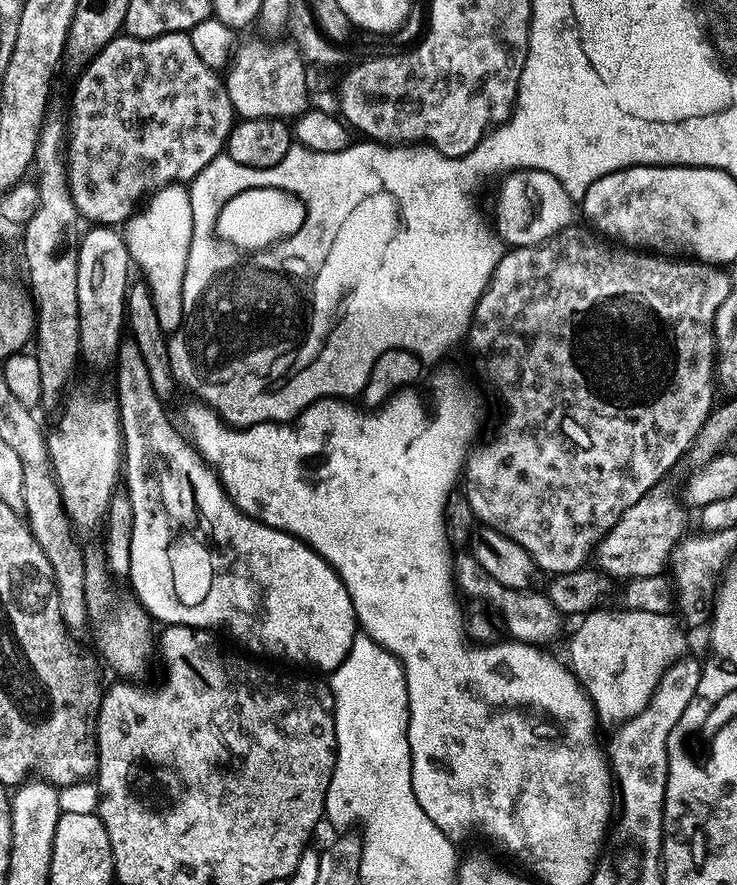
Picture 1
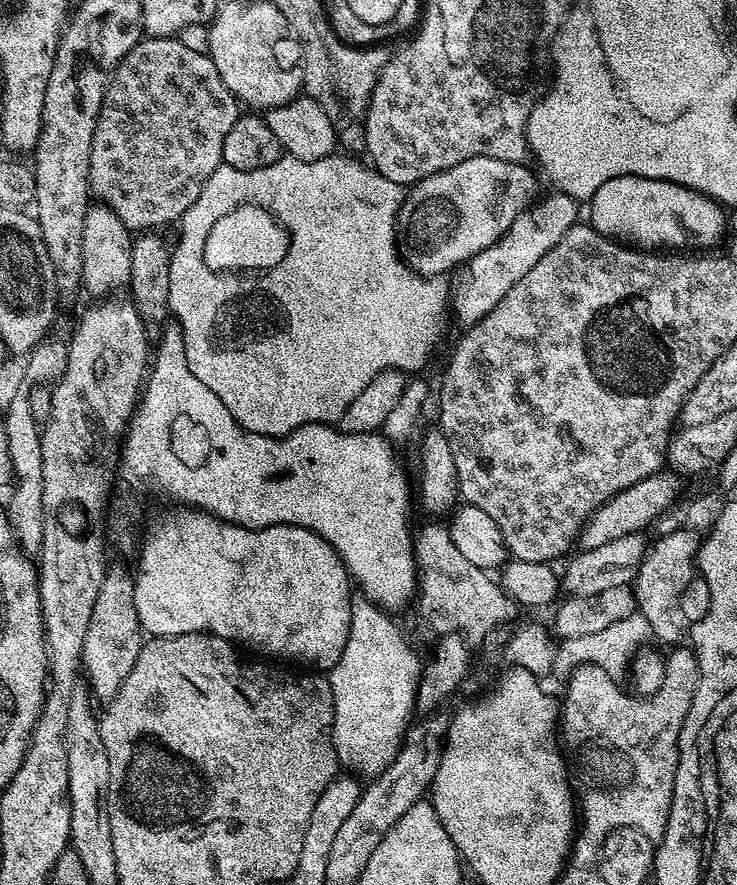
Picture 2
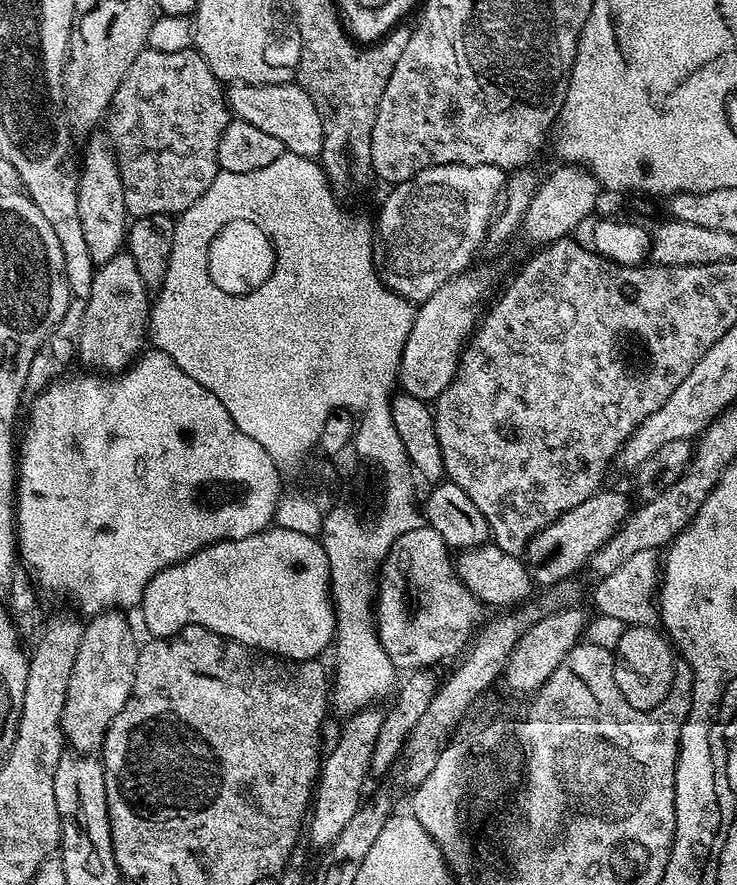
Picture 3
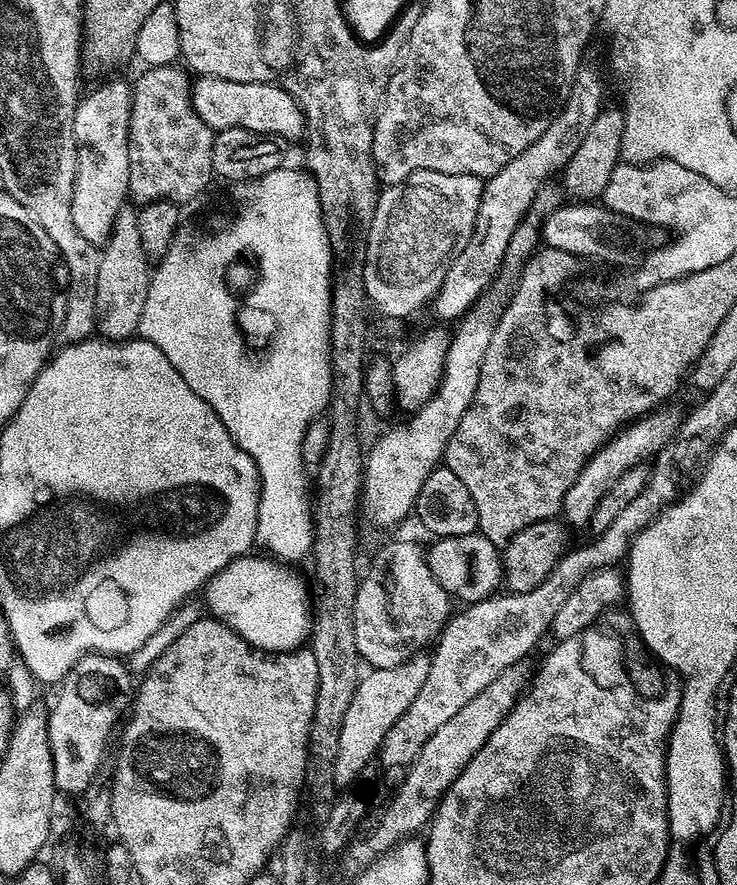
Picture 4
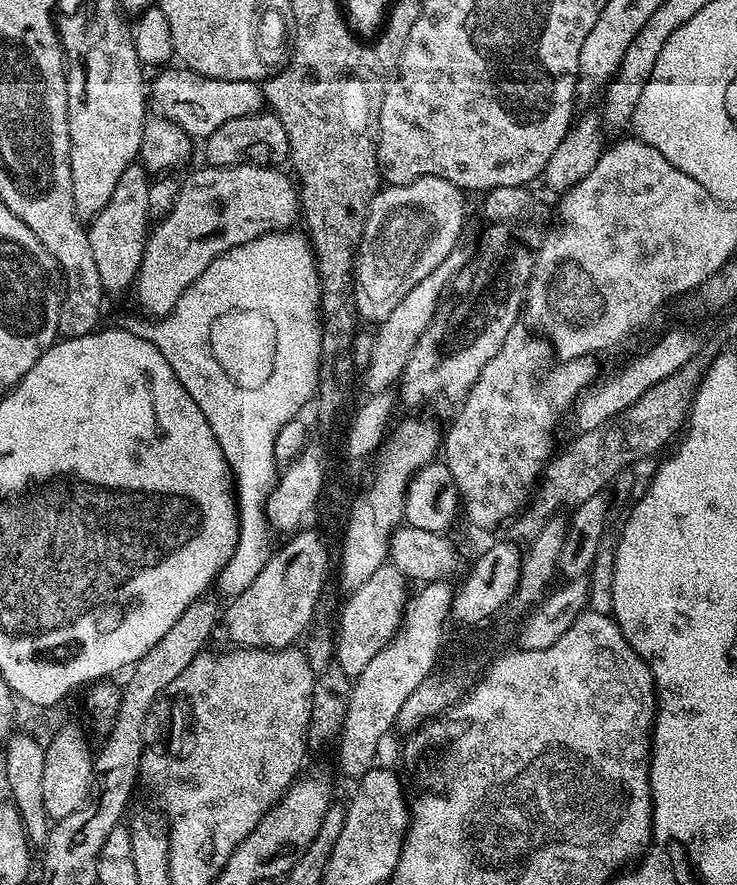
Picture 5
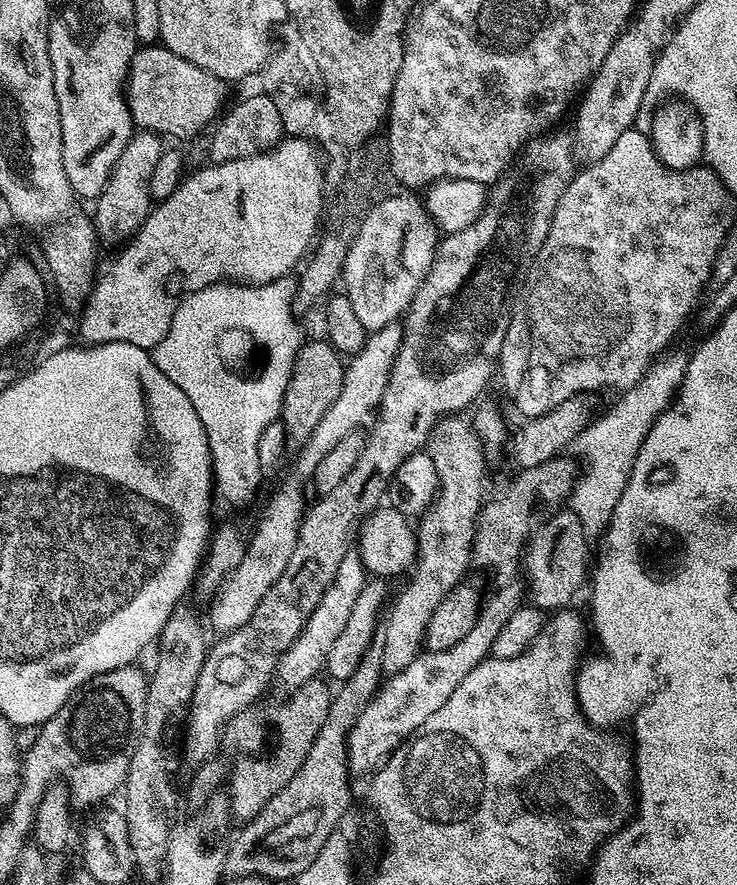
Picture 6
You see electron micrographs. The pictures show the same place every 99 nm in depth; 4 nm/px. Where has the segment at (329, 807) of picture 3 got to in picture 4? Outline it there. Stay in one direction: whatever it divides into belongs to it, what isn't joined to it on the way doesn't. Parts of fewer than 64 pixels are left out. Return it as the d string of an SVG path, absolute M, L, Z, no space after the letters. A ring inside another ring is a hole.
M417 654L398 666L389 668L372 668L368 673L361 675L360 685L354 690L354 698L346 710L346 718L342 718L342 734L338 738L338 758L334 758L334 780L337 786L352 786L361 779L367 764L377 759L380 743L386 738L390 726L398 722L402 714L406 714L406 706L414 702L414 694L422 690L422 682L426 682L426 674L430 674L430 659L427 655Z

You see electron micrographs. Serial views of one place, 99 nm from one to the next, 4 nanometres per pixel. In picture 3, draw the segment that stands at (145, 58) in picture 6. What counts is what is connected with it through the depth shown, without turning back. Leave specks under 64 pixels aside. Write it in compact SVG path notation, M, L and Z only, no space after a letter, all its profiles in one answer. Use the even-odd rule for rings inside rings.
M278 83L268 85L232 84L227 89L226 99L229 113L242 122L250 122L278 138L286 152L299 156L319 157L322 150L322 118L318 114L318 106L310 98L310 94L300 87L299 83Z

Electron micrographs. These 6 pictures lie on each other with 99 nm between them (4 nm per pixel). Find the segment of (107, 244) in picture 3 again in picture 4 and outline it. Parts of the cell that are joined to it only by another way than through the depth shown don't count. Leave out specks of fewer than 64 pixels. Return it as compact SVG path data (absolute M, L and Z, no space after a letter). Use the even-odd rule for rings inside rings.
M108 80L97 88L92 88L81 95L74 114L74 138L76 139L76 177L74 194L70 202L70 214L74 214L74 226L86 242L102 246L110 238L116 215L125 207L129 199L130 182L130 110L132 109L132 89L129 81Z

